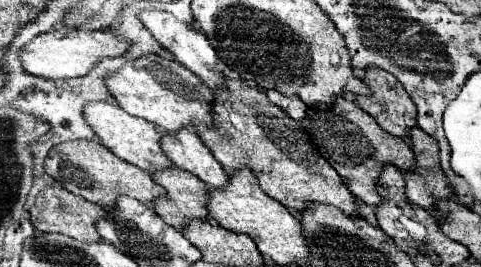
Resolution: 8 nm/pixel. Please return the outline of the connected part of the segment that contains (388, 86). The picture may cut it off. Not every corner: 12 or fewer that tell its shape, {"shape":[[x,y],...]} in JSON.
{"shape":[[385,71],[365,79],[357,105],[387,133],[407,137],[417,107]]}

